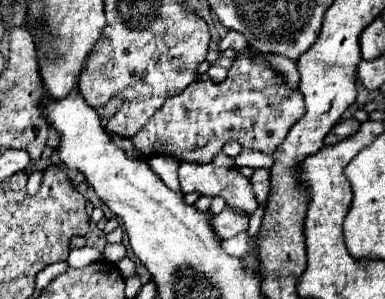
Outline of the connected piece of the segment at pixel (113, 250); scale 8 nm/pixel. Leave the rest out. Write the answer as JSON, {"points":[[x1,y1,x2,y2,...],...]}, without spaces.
{"points":[[108,243,104,248,104,259,106,261,117,263,119,259,123,259,127,253,125,253,125,245,121,245,121,243]]}

